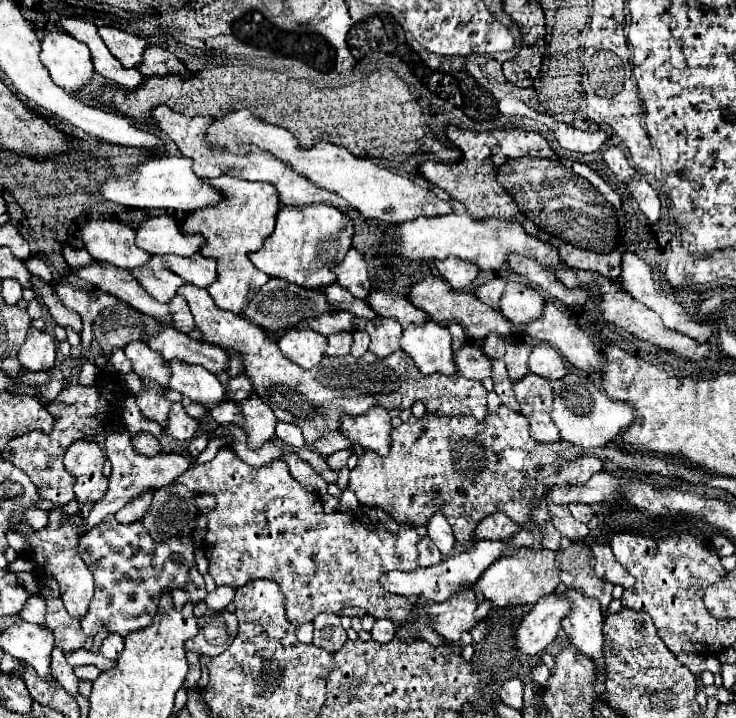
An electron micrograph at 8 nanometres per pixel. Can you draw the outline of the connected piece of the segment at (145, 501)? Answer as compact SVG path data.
M145 491L139 499L131 501L125 509L121 509L121 511L117 511L117 513L115 513L117 521L119 521L119 523L133 523L133 521L143 519L143 515L149 511L151 497L153 497L153 493L151 493L151 491Z

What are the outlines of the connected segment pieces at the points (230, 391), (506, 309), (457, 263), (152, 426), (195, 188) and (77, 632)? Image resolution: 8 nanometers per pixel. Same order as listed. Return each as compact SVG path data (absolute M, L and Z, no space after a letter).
M239 375L235 379L229 379L229 385L227 385L227 399L229 401L243 401L243 399L249 399L251 395L255 395L255 389L253 389L251 379L247 379L247 375Z
M507 281L501 307L499 311L513 323L513 325L527 325L533 323L543 315L545 299L531 287L519 281Z
M447 257L445 261L435 261L439 273L443 275L443 279L455 289L461 291L465 287L469 287L475 279L479 269L473 263L467 263L459 257Z
M133 393L125 395L121 407L123 407L121 409L121 423L131 435L135 435L139 431L151 431L155 437L159 437L163 433L163 427L159 427L159 423L143 417L141 409L135 405L135 395Z
M151 157L145 161L133 175L119 177L119 179L107 179L99 191L105 199L123 205L123 207L135 207L135 209L177 209L177 211L197 211L209 205L217 205L223 199L223 193L205 179L197 177L193 173L193 159L187 157Z
M59 599L47 601L47 619L45 627L49 627L55 635L55 645L61 647L65 653L83 647L87 635L83 633L79 619L71 617Z

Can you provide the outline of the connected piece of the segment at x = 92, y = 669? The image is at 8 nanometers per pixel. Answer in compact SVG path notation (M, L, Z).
M83 665L83 667L75 667L73 669L75 671L75 675L79 677L79 679L87 679L87 681L95 681L97 679L97 675L101 673L95 665Z

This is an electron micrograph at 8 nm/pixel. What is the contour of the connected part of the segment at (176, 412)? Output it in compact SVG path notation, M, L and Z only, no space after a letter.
M173 403L167 425L165 425L165 433L171 435L173 439L185 441L195 437L195 431L197 431L197 421L185 413L181 403Z

